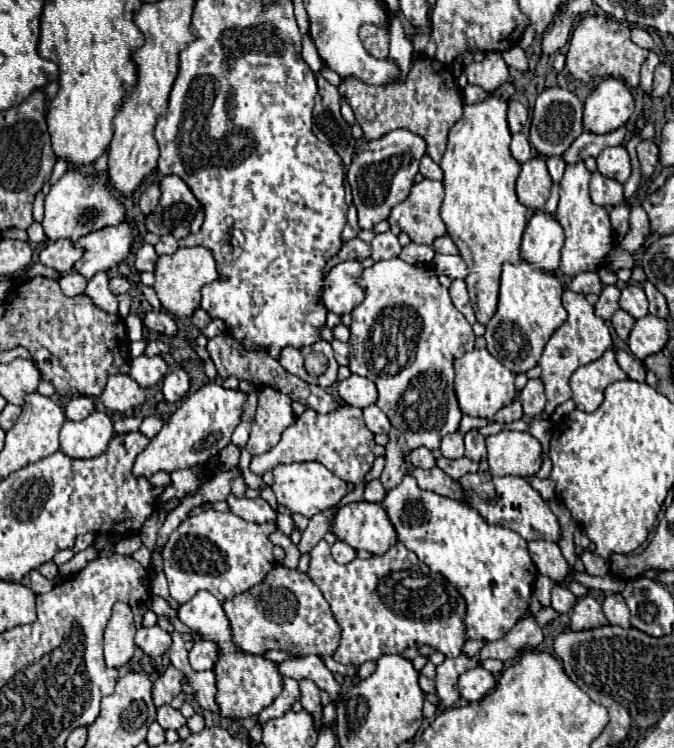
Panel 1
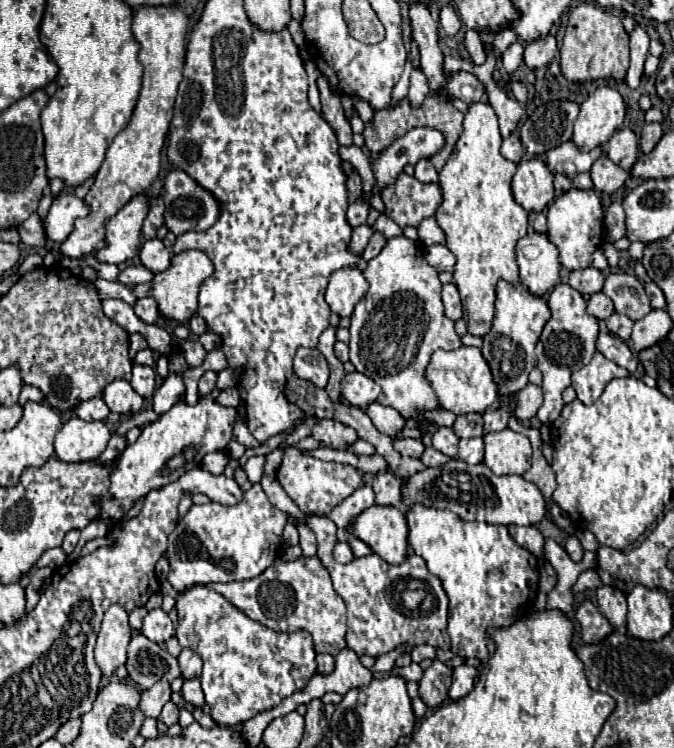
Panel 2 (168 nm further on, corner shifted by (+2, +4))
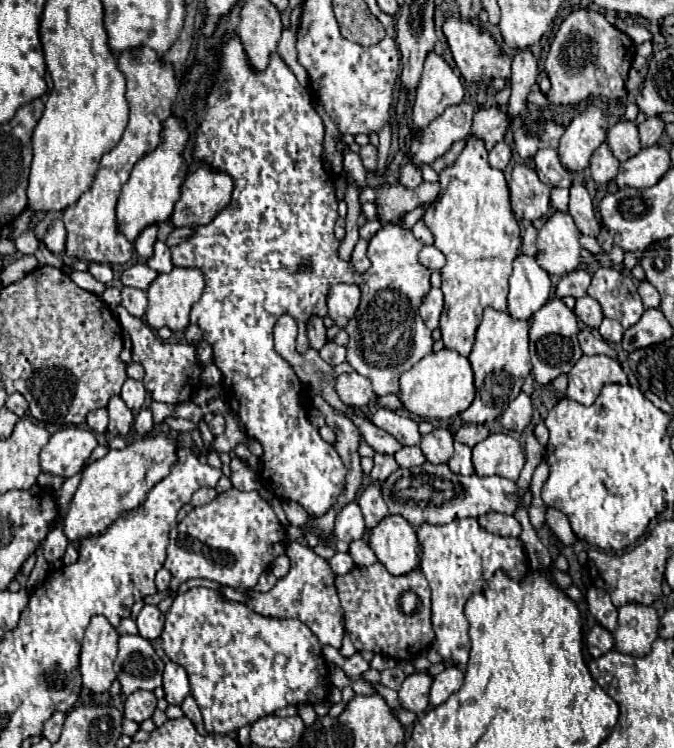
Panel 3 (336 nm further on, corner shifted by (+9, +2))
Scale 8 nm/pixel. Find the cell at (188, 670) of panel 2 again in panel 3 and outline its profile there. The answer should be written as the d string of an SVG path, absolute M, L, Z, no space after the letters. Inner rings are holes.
M166 663L162 679L164 679L162 687L166 691L166 701L170 705L182 705L184 697L190 693L186 671L176 663Z

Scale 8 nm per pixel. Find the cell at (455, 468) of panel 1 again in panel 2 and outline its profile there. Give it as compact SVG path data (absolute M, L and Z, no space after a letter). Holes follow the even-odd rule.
M427 447L427 449L425 449L425 453L423 453L423 457L421 457L421 461L423 461L427 467L439 467L439 465L445 465L447 461L451 461L451 459L449 459L447 455L439 453L437 449Z

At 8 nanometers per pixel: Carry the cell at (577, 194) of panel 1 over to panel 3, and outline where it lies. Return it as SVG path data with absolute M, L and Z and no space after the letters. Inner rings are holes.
M554 213L538 231L538 255L536 261L548 275L566 275L580 265L578 227L570 213Z

